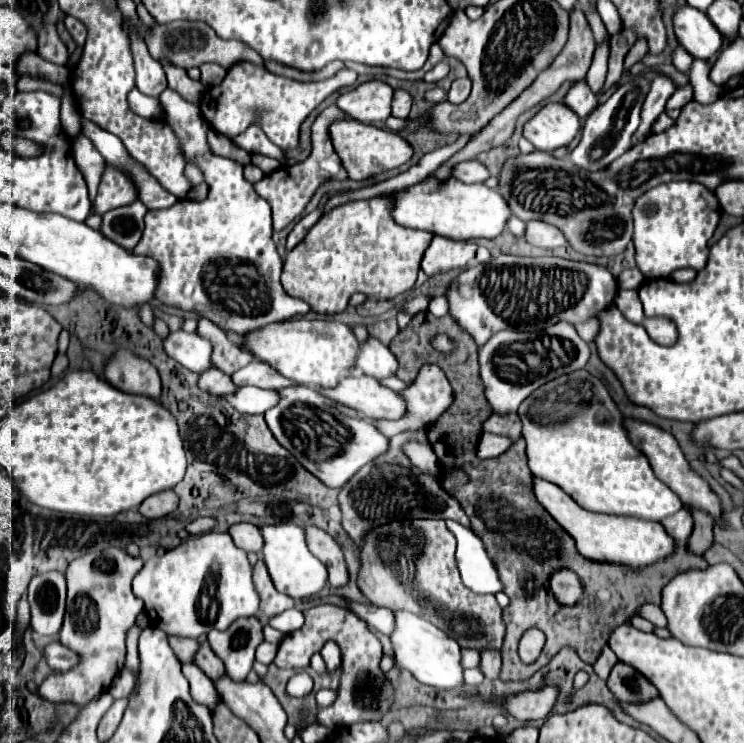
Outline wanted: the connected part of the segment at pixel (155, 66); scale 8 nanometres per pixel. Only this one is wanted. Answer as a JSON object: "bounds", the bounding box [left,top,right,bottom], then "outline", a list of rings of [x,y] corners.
{"bounds":[124,20,166,96],"outline":[[[128,20],[124,22],[130,34],[130,42],[132,42],[132,52],[134,52],[134,64],[136,64],[136,88],[146,94],[146,96],[160,96],[166,90],[166,76],[162,70],[162,64],[158,60],[154,60],[146,48],[146,44],[132,34],[132,28],[128,24]]]}

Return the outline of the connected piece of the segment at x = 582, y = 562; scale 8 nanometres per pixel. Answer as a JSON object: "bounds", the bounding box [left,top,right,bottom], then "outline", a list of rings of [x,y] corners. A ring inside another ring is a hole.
{"bounds":[390,312,708,680],"outline":[[[430,312],[416,314],[406,330],[398,332],[398,336],[390,342],[390,350],[400,364],[396,374],[400,380],[410,382],[410,378],[418,376],[422,364],[436,364],[444,370],[446,378],[454,386],[454,404],[438,418],[438,422],[428,432],[440,464],[458,466],[470,476],[470,484],[458,488],[456,492],[452,492],[452,496],[458,498],[472,522],[472,530],[486,544],[488,556],[496,562],[502,576],[504,592],[512,600],[512,604],[504,608],[506,638],[502,646],[504,664],[500,680],[528,680],[534,672],[546,666],[562,646],[576,648],[578,656],[586,662],[596,660],[602,648],[608,644],[612,630],[634,618],[642,604],[660,606],[660,592],[674,576],[692,568],[708,568],[708,562],[702,556],[694,556],[684,544],[678,546],[676,554],[672,554],[670,558],[664,558],[642,570],[630,570],[618,564],[588,560],[578,554],[572,536],[542,508],[542,504],[538,504],[532,484],[534,476],[526,460],[526,442],[522,438],[512,444],[504,454],[492,460],[480,460],[476,456],[476,430],[482,430],[482,422],[492,414],[492,408],[484,396],[478,372],[478,348],[474,340],[454,322],[452,316],[434,318]],[[438,334],[446,334],[448,338],[452,338],[456,342],[456,350],[446,354],[438,352],[430,344],[430,340]],[[562,568],[576,572],[584,586],[584,596],[574,606],[558,604],[550,590],[550,574]],[[602,590],[608,590],[612,594],[610,604],[602,604],[598,600],[598,594]],[[528,628],[540,628],[546,634],[548,642],[540,658],[532,664],[524,664],[518,658],[518,640]]]}

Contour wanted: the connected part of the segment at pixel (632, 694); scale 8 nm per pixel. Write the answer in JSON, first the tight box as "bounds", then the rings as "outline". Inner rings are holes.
{"bounds":[608,662,660,704],"outline":[[[618,662],[612,668],[608,678],[608,688],[622,704],[642,704],[660,698],[660,692],[654,688],[654,684],[650,684],[646,676],[642,676],[624,662]]]}

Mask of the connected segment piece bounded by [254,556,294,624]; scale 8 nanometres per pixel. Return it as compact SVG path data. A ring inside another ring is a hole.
M258 556L258 562L254 566L254 584L256 584L256 590L262 598L260 602L260 612L258 612L258 618L262 620L262 624L268 622L268 618L288 610L294 606L294 600L286 594L280 594L276 588L274 588L274 582L270 580L270 574L266 570L266 564L262 560L262 556Z

